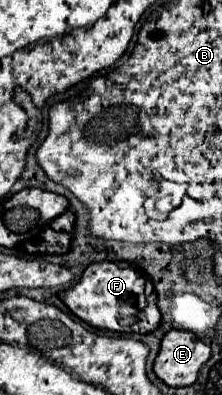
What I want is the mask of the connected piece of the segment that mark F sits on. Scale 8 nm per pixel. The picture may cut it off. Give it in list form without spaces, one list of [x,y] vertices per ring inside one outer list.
[[[97,262],[87,266],[81,280],[59,296],[79,320],[93,328],[121,334],[149,334],[159,328],[161,314],[157,308],[157,296],[147,296],[145,284],[147,280],[141,270],[129,262]]]

